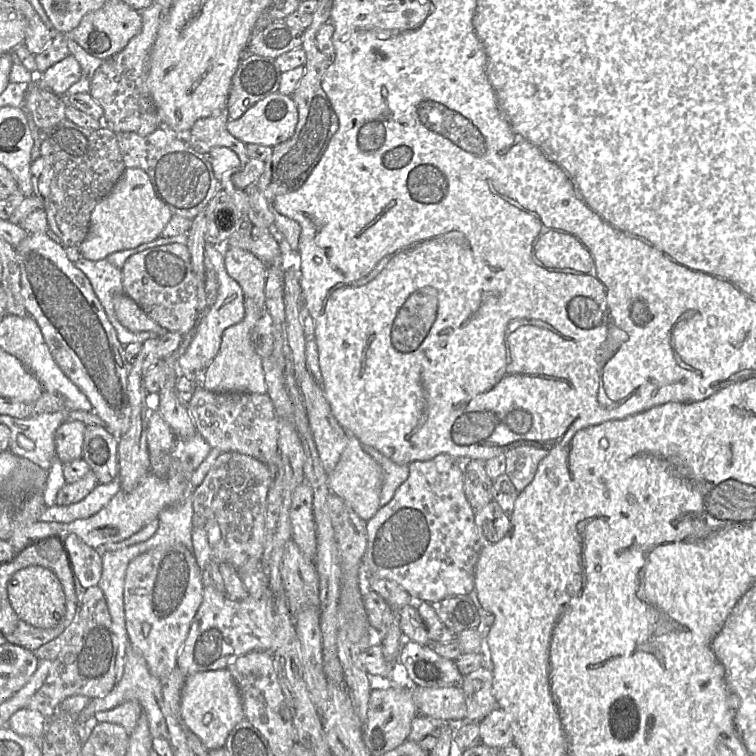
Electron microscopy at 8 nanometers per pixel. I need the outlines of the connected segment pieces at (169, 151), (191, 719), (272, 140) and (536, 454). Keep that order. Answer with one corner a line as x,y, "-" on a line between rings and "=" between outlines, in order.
158,127
147,136
140,136
134,132
119,132
116,136
126,168
138,168
144,171
157,198
172,214
191,221
206,209
210,200
221,189
208,155
198,152
182,138
177,138
175,132
=
227,668
187,676
181,694
181,719
208,751
224,747
231,730
244,718
238,688
=
273,93
256,102
240,118
229,121
226,129
230,135
247,144
273,148
292,137
298,122
297,107
291,96
=
532,445
518,446
505,453
505,473
519,493
531,483
539,463
547,453
545,448

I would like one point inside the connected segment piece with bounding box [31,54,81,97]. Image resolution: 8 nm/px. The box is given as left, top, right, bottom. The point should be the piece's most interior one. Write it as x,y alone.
58,78

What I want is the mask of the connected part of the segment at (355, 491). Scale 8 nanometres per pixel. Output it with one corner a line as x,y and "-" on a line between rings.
348,434
348,442
334,470
327,475
331,493
340,497
363,520
371,519
380,508
383,475
381,466
363,449
360,441

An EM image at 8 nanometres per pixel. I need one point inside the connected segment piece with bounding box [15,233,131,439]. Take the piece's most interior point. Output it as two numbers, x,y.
59,297

